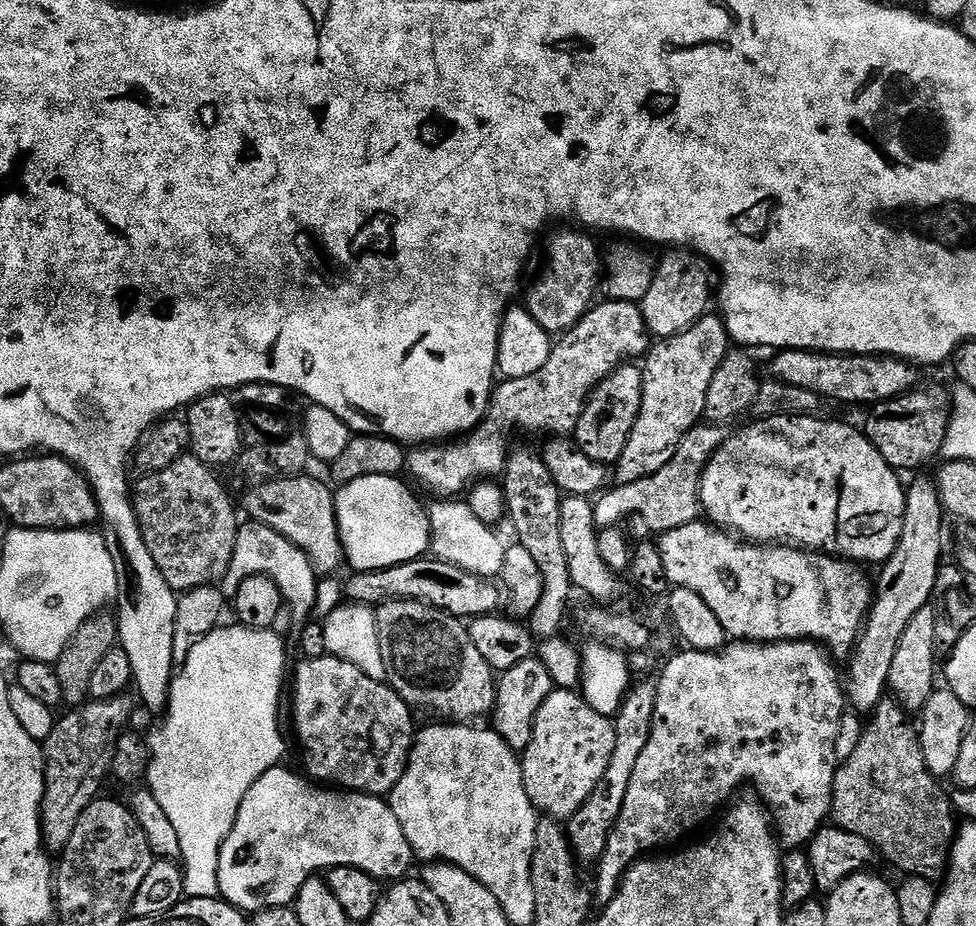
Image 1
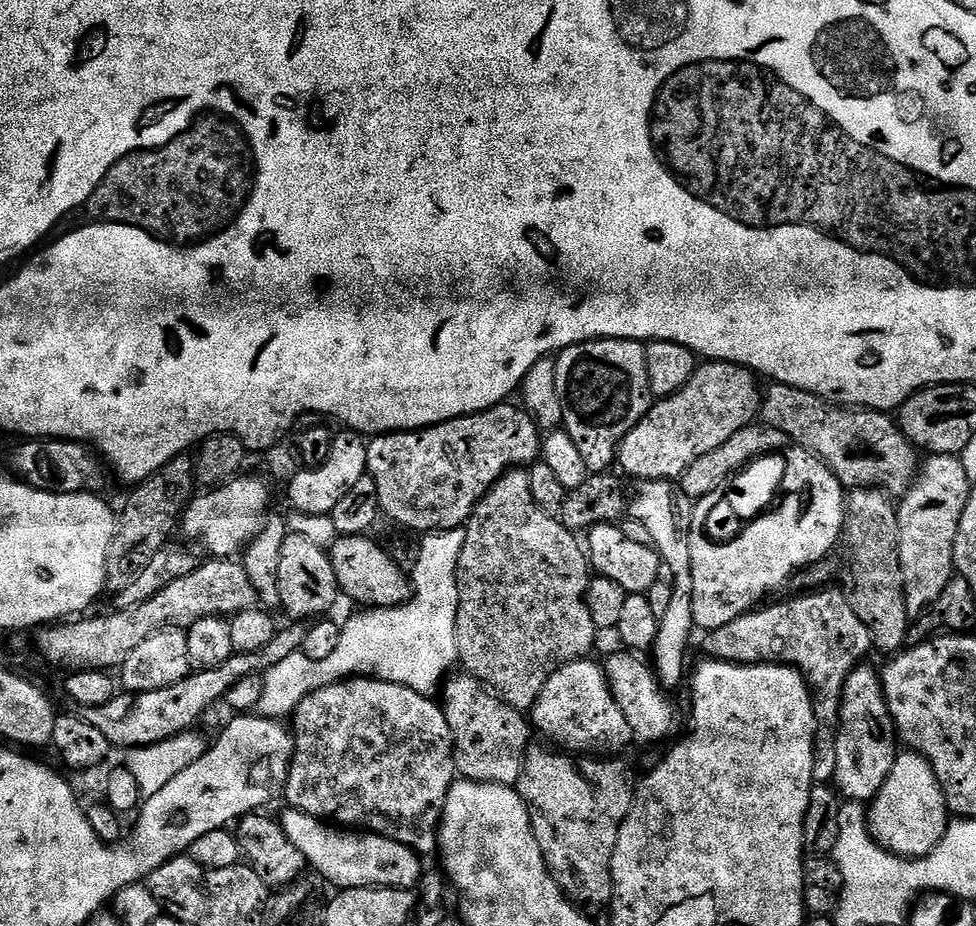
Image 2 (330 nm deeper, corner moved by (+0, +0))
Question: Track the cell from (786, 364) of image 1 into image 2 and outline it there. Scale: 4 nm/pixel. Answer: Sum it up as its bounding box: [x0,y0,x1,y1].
[618,360,762,478]

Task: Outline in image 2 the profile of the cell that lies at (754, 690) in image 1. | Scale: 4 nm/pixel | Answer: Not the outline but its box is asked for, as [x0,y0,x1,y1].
[706,587,874,784]

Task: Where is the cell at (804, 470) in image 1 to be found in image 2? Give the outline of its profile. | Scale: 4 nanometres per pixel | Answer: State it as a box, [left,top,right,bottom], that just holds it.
[690,460,848,633]

